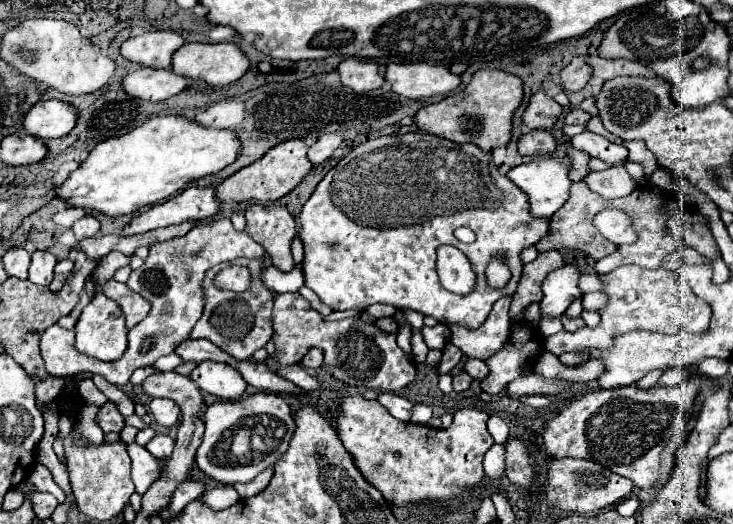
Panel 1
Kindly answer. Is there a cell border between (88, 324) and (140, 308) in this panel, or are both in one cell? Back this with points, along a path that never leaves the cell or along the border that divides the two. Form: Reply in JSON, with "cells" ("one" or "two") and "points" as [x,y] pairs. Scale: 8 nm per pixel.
{"cells":"two","points":[[99,289],[100,292],[104,293],[104,296],[110,297],[116,301],[116,304],[120,305],[126,317],[126,326],[128,328]]}

